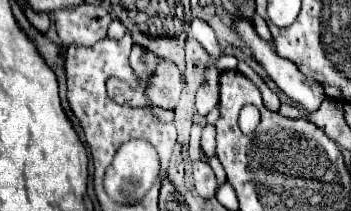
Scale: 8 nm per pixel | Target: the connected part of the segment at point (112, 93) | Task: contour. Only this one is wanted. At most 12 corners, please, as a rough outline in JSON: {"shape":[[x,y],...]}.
{"shape":[[148,74],[144,94],[134,94],[126,80],[110,78],[108,96],[126,106],[154,106],[146,96]]}

